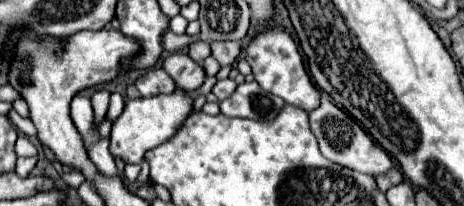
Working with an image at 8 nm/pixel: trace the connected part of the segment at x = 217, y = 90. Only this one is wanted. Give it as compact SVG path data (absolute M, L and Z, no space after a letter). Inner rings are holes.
M219 80L215 86L213 86L213 94L217 96L217 100L221 102L221 100L225 100L229 94L233 94L233 90L237 88L237 84L233 82L233 80Z

